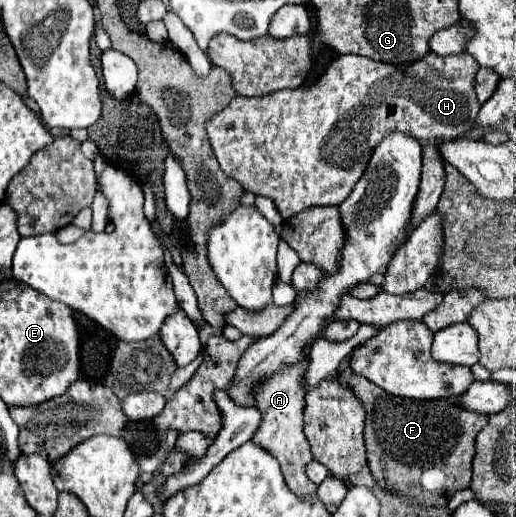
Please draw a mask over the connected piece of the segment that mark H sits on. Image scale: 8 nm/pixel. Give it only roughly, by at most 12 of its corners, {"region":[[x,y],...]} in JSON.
{"region":[[466,53],[340,55],[208,119],[280,217],[340,205],[392,129],[470,131]]}

